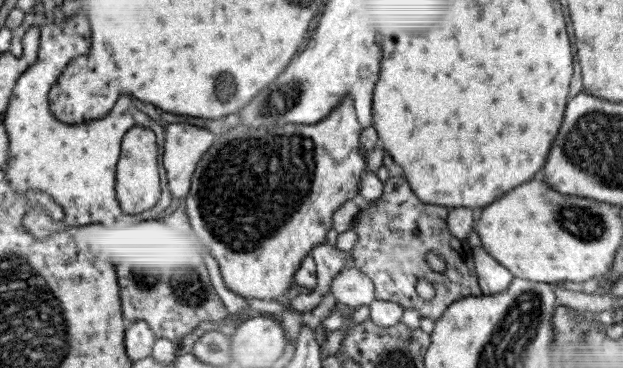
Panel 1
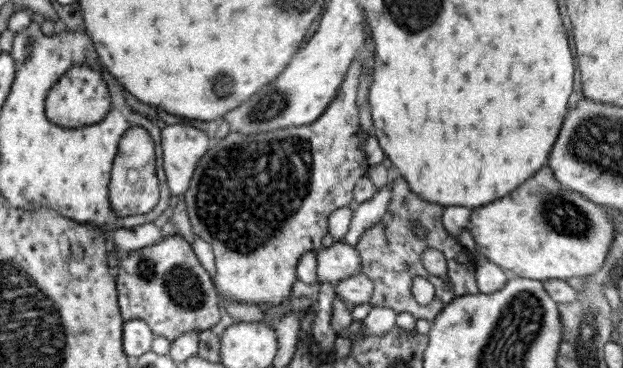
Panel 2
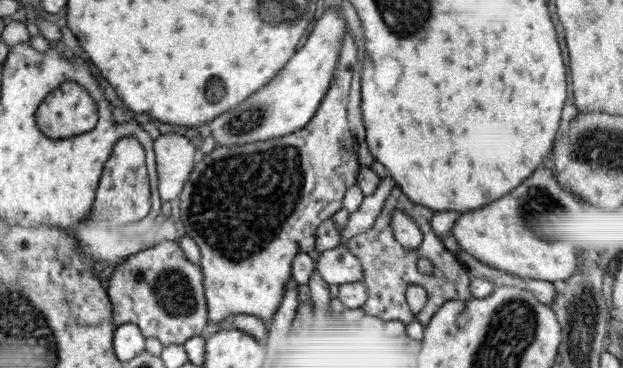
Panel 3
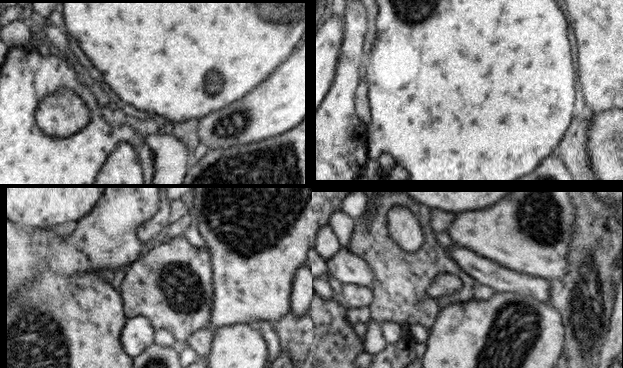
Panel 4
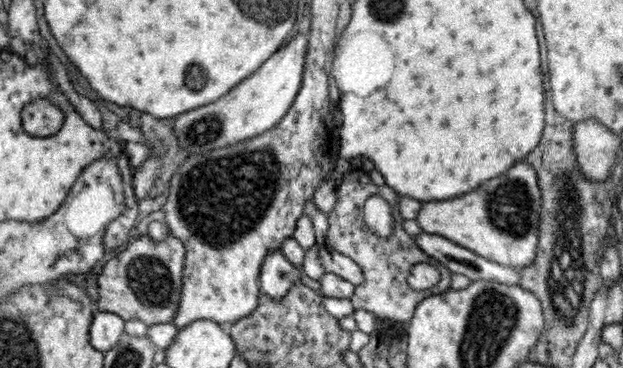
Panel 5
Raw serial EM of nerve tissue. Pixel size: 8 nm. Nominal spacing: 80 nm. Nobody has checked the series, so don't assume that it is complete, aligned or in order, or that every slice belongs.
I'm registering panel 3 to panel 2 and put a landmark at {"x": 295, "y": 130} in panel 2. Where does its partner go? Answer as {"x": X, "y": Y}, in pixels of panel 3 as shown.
{"x": 288, "y": 136}

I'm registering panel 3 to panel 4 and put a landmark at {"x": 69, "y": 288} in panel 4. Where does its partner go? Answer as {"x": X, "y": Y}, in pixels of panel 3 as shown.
{"x": 57, "y": 292}

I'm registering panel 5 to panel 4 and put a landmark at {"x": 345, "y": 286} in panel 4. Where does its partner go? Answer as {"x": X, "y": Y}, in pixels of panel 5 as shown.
{"x": 324, "y": 278}

